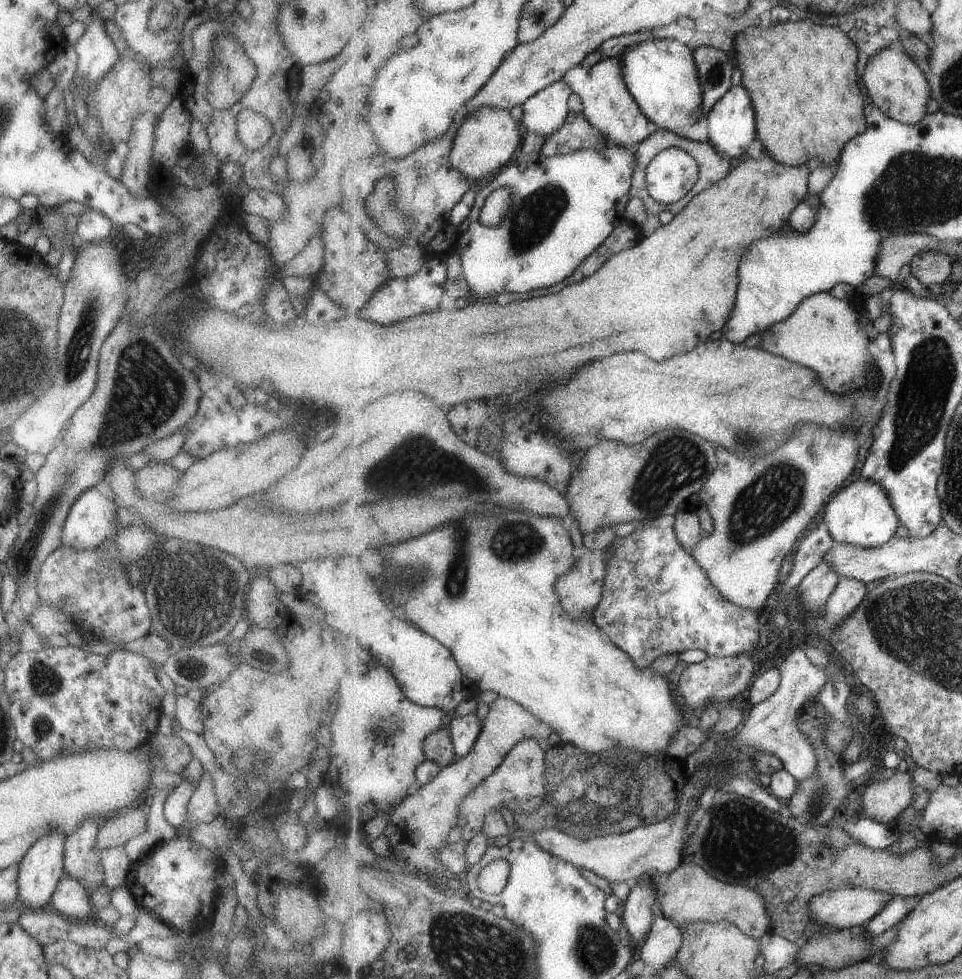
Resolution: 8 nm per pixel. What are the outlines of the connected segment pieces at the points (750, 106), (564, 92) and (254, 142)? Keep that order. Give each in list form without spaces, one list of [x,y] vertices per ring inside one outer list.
[[[744,82],[733,89],[717,103],[717,106],[706,119],[709,130],[710,144],[722,154],[722,158],[733,160],[735,163],[748,156],[750,144],[758,138],[757,111],[753,102],[753,95]]]
[[[564,79],[558,84],[530,98],[524,105],[523,125],[527,133],[538,133],[547,138],[558,132],[570,115],[570,100],[575,94],[572,86]]]
[[[244,108],[236,116],[236,130],[238,140],[247,150],[259,147],[262,143],[270,140],[272,124],[262,116],[252,110]]]

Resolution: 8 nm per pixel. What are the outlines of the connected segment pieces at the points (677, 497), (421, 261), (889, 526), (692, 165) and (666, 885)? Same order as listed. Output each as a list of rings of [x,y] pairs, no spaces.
[[[664,430],[636,446],[626,446],[614,440],[602,441],[600,446],[594,446],[579,462],[566,495],[574,508],[573,516],[585,535],[604,526],[651,522],[664,514],[675,516],[680,510],[697,511],[703,502],[701,493],[704,486],[718,468],[718,448],[688,430]]]
[[[409,245],[388,250],[388,264],[393,279],[409,278],[418,274],[426,265],[423,248]]]
[[[862,477],[838,492],[826,505],[824,521],[835,541],[865,548],[885,546],[897,537],[902,526],[901,516],[894,507],[889,491],[878,482]]]
[[[680,148],[658,154],[647,171],[647,188],[663,204],[675,204],[685,198],[700,180],[698,160]]]
[[[687,862],[680,864],[671,873],[652,874],[652,876],[656,876],[655,888],[663,914],[680,924],[682,922],[691,924],[696,921],[730,921],[757,939],[763,939],[771,932],[772,915],[769,913],[765,896],[757,889],[718,880],[712,874],[708,874],[702,866]]]

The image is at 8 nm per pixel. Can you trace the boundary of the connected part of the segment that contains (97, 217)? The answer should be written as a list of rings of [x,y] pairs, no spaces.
[[[88,206],[82,216],[77,216],[77,240],[88,243],[102,243],[107,241],[112,232],[112,220],[98,210]]]

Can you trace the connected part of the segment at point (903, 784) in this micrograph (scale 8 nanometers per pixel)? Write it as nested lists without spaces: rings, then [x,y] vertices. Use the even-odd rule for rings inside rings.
[[[910,765],[898,770],[889,780],[876,781],[865,790],[862,815],[894,826],[901,813],[915,802],[916,790]]]

